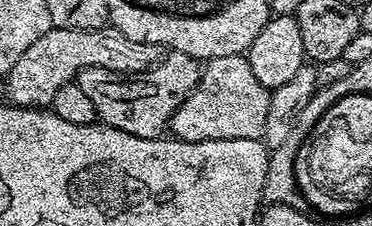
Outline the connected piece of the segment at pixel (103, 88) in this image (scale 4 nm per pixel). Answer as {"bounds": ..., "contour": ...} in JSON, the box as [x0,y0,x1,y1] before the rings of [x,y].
{"bounds":[75,50,203,138],"contour":[[[169,50],[152,70],[140,76],[126,76],[107,68],[87,68],[78,72],[75,86],[85,93],[85,98],[97,109],[104,125],[131,132],[131,136],[159,138],[166,133],[173,113],[183,104],[185,97],[201,81],[203,66],[187,52]]]}

